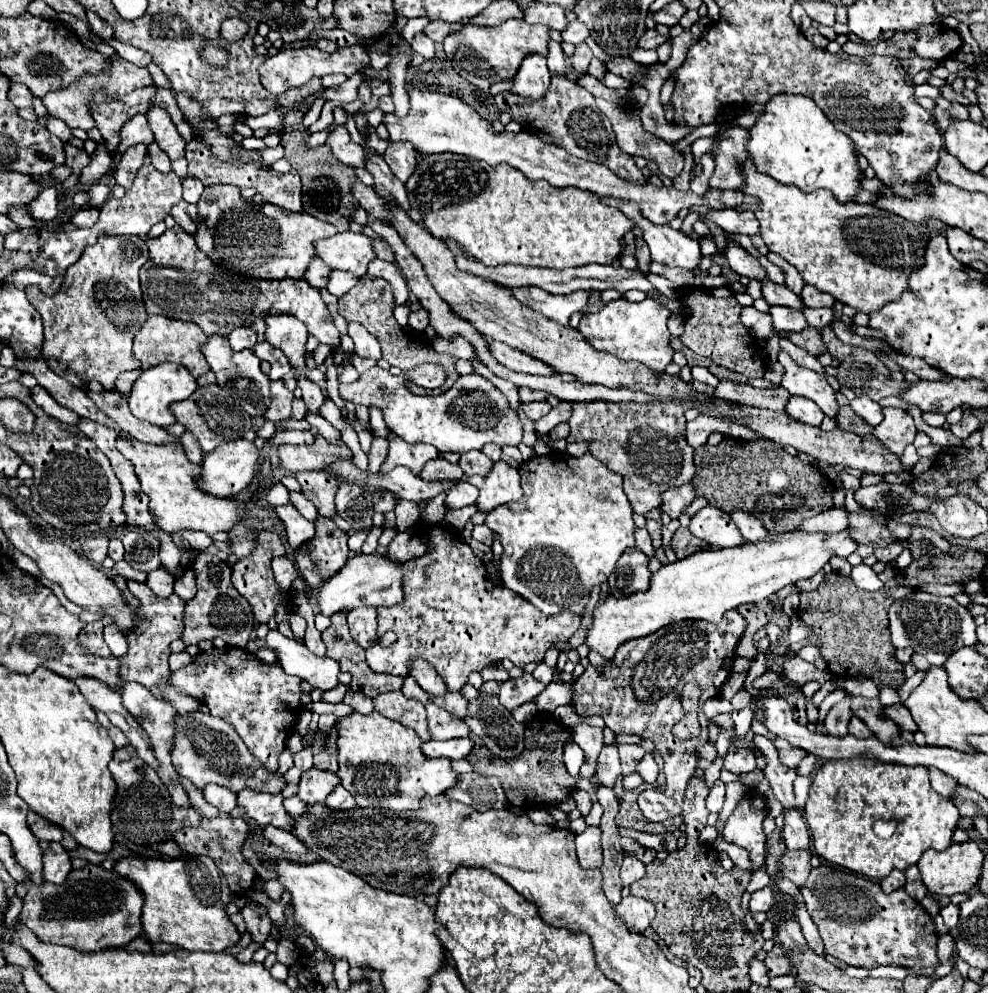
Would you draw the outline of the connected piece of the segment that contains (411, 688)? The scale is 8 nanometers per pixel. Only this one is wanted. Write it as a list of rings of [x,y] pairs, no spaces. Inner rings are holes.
[[[407,675],[405,677],[405,681],[403,681],[403,689],[401,689],[407,697],[411,697],[411,699],[417,699],[417,701],[421,701],[421,703],[427,703],[427,699],[429,699],[429,695],[425,695],[425,693],[421,693],[419,691],[419,687],[417,687],[417,681],[413,681],[413,677],[411,675]]]

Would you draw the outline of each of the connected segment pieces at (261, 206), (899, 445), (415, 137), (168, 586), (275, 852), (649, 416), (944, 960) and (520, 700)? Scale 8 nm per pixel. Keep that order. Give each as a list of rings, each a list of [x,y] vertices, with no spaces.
[[[223,183],[205,187],[197,203],[201,217],[197,223],[197,235],[193,235],[199,251],[213,259],[217,267],[241,275],[261,279],[303,279],[305,267],[315,257],[313,241],[333,237],[337,233],[335,225],[323,223],[305,213],[285,211],[271,203],[253,203],[243,199],[239,191],[237,185]]]
[[[895,407],[883,409],[883,421],[873,431],[873,435],[883,441],[885,447],[895,455],[901,455],[903,449],[913,443],[915,433],[917,429],[913,425],[913,417],[905,409]]]
[[[411,89],[411,109],[405,117],[397,117],[395,113],[385,113],[383,123],[387,125],[387,131],[391,135],[391,141],[411,141],[413,147],[419,153],[459,153],[459,155],[469,155],[475,159],[481,159],[489,165],[499,165],[499,163],[509,163],[511,167],[519,169],[527,179],[537,181],[545,179],[553,187],[579,187],[579,189],[589,189],[601,197],[619,197],[619,199],[631,199],[641,205],[651,203],[651,221],[661,225],[669,223],[673,217],[677,217],[679,209],[691,207],[691,205],[707,205],[711,209],[721,209],[721,207],[737,207],[741,203],[747,203],[747,197],[741,195],[741,191],[717,191],[709,189],[703,197],[695,195],[693,191],[677,191],[673,187],[663,187],[657,189],[649,183],[645,185],[635,185],[629,181],[619,179],[613,175],[605,165],[591,163],[577,159],[569,155],[565,149],[543,143],[535,135],[529,135],[527,131],[521,133],[497,133],[491,123],[487,123],[479,113],[465,105],[461,99],[439,93],[439,91],[419,91]]]
[[[157,569],[157,571],[151,571],[147,575],[147,581],[145,585],[157,595],[157,597],[169,597],[173,593],[173,583],[175,579],[165,571],[165,569]]]
[[[251,833],[251,835],[245,839],[245,845],[243,845],[243,857],[259,871],[259,877],[265,879],[265,881],[267,881],[267,879],[275,879],[275,873],[269,873],[269,871],[259,863],[257,853],[259,853],[259,855],[265,853],[265,855],[269,855],[269,859],[279,859],[279,857],[283,857],[283,851],[281,851],[279,847],[275,847],[273,843],[265,841],[263,835],[257,835],[257,833]]]
[[[605,399],[595,401],[577,401],[573,403],[573,415],[569,419],[571,433],[567,437],[569,443],[573,441],[587,441],[589,453],[607,465],[613,473],[625,479],[623,491],[633,507],[635,513],[645,515],[651,509],[661,505],[659,495],[671,487],[679,487],[689,483],[695,475],[693,465],[693,449],[685,441],[685,407],[681,403],[611,403]]]
[[[949,934],[939,936],[937,943],[937,955],[940,961],[940,967],[936,969],[936,976],[942,977],[950,973],[953,969],[950,958],[954,955],[955,943]]]
[[[523,673],[517,679],[509,679],[499,689],[499,701],[507,711],[513,711],[521,707],[525,701],[533,701],[539,691],[545,689],[545,683],[539,683],[533,679],[533,675]]]

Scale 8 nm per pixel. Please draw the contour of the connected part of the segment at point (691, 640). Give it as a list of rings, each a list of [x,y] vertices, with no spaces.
[[[737,609],[727,611],[721,623],[673,623],[645,639],[633,639],[625,643],[625,647],[619,647],[611,665],[595,667],[589,663],[583,675],[573,683],[573,705],[579,715],[599,715],[613,733],[629,733],[649,739],[661,753],[665,761],[665,787],[643,791],[637,799],[639,809],[649,821],[665,821],[681,813],[683,793],[697,765],[697,755],[689,755],[689,749],[695,751],[699,745],[707,743],[707,729],[703,729],[697,739],[689,741],[677,741],[673,735],[671,729],[675,721],[683,717],[679,695],[689,681],[695,681],[705,697],[715,697],[719,693],[723,681],[733,671],[735,647],[743,637],[745,627],[747,621]]]

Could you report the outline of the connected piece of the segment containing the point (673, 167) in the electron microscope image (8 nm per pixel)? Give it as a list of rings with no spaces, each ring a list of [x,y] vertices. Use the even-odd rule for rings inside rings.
[[[597,99],[599,109],[611,119],[613,131],[617,135],[617,145],[621,151],[631,156],[645,157],[659,165],[661,175],[675,179],[683,171],[683,155],[675,151],[667,141],[647,133],[641,127],[639,117],[629,117],[625,107]]]

